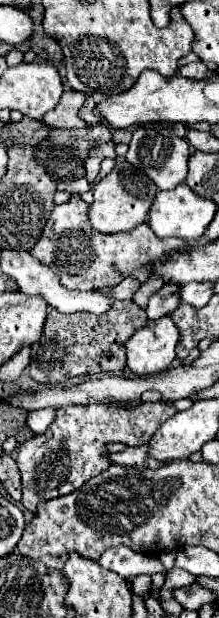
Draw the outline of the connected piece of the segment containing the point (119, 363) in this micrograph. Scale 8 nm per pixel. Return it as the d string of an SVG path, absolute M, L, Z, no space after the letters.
M113 300L113 308L101 316L89 312L61 314L51 310L45 322L43 336L31 346L29 374L41 384L59 384L71 376L119 374L125 368L125 342L147 322L145 310L133 300Z

